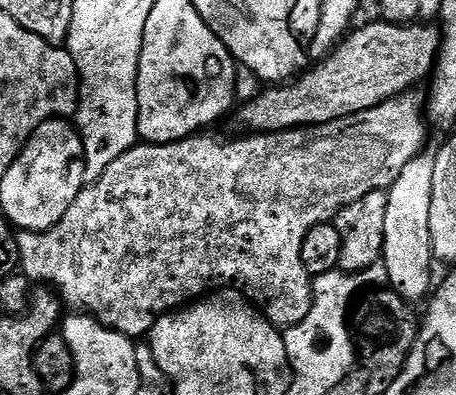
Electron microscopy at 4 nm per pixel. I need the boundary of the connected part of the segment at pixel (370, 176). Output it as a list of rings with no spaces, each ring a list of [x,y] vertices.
[[[418,90],[393,96],[391,100],[380,102],[372,110],[364,110],[360,114],[352,114],[348,118],[333,120],[327,124],[315,124],[312,128],[291,128],[288,132],[263,132],[261,134],[245,134],[239,140],[221,140],[210,134],[195,134],[187,136],[185,140],[177,140],[175,144],[139,143],[128,149],[98,180],[87,183],[82,193],[68,206],[68,214],[52,226],[47,232],[18,232],[20,246],[21,275],[42,286],[49,286],[57,292],[63,305],[67,309],[77,310],[87,316],[95,316],[104,326],[116,330],[120,334],[131,338],[142,338],[149,333],[150,328],[160,317],[173,312],[193,301],[201,300],[203,296],[215,290],[226,290],[236,285],[251,304],[257,306],[264,313],[267,320],[279,330],[294,328],[312,316],[312,302],[314,301],[314,285],[308,270],[304,270],[302,247],[304,238],[312,226],[320,226],[333,221],[338,211],[360,198],[364,194],[386,192],[400,178],[404,166],[418,156],[423,155],[426,144],[426,128],[428,120],[424,113],[428,108],[428,100]]]

